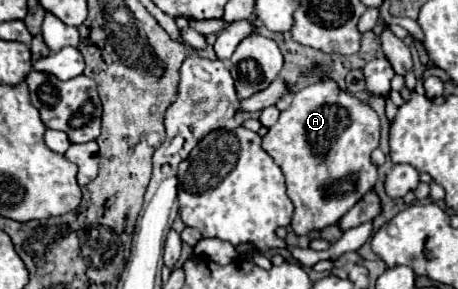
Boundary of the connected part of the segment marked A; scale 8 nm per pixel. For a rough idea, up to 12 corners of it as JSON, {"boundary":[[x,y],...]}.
{"boundary":[[333,79],[293,95],[261,147],[297,235],[375,185],[381,121]]}

